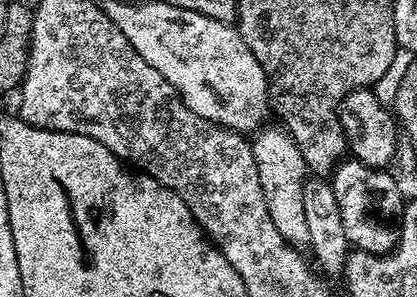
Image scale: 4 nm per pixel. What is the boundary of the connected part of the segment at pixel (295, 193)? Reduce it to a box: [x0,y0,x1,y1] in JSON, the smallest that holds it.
[251,126,309,245]

